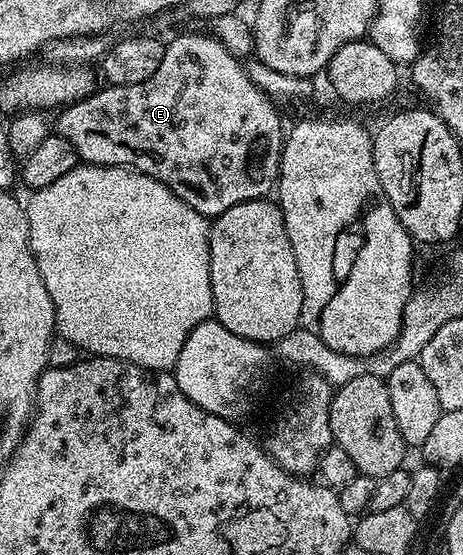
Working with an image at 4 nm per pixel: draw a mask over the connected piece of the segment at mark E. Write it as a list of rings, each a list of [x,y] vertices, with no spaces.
[[[186,32],[183,36],[178,36],[174,41],[166,44],[164,59],[160,62],[160,67],[156,69],[156,74],[148,78],[148,82],[136,82],[132,86],[116,86],[115,84],[102,86],[75,104],[65,105],[57,113],[59,116],[58,124],[56,120],[56,132],[57,135],[68,138],[68,142],[72,142],[72,150],[76,150],[79,161],[87,164],[103,164],[105,168],[132,168],[135,172],[142,172],[145,176],[156,178],[164,186],[168,186],[168,190],[172,190],[176,198],[188,202],[188,206],[192,206],[192,210],[196,210],[201,216],[213,218],[224,214],[224,210],[240,202],[260,200],[269,197],[275,191],[284,143],[284,127],[282,128],[282,120],[278,117],[276,107],[278,106],[275,101],[254,85],[251,78],[248,78],[245,63],[239,57],[233,56],[220,43],[217,36],[213,34],[205,36],[202,32]]]

